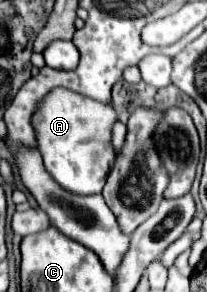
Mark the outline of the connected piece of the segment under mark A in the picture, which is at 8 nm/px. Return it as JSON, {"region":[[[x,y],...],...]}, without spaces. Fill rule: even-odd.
{"region":[[[53,89],[37,109],[33,127],[37,131],[39,153],[49,175],[73,195],[101,193],[115,159],[111,145],[111,125],[117,121],[111,105],[103,105],[69,89]]]}

